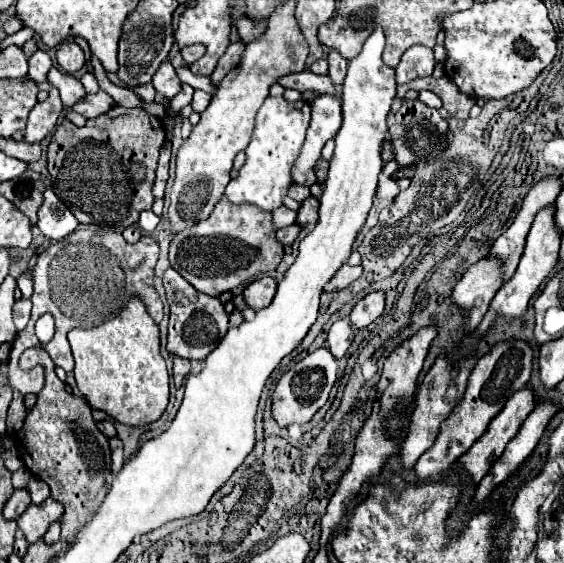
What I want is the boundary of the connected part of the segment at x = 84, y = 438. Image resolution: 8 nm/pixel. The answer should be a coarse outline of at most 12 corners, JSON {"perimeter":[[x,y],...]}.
{"perimeter":[[42,347],[46,381],[18,431],[26,469],[64,505],[72,543],[112,467],[88,403]]}

